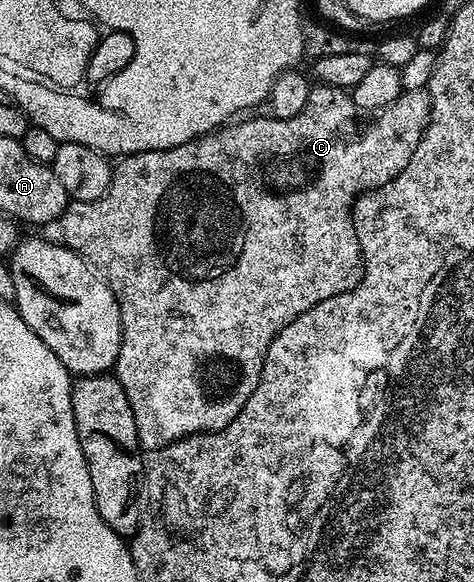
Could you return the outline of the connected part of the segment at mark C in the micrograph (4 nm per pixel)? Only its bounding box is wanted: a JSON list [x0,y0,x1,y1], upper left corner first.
[58,83,432,450]

